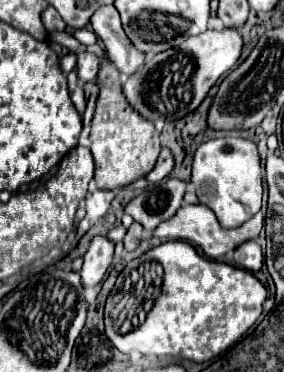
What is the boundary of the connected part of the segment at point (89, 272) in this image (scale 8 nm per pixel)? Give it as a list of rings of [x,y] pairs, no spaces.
[[[93,237],[91,247],[83,257],[83,267],[79,271],[83,287],[95,287],[103,281],[113,259],[113,243],[107,237]]]

